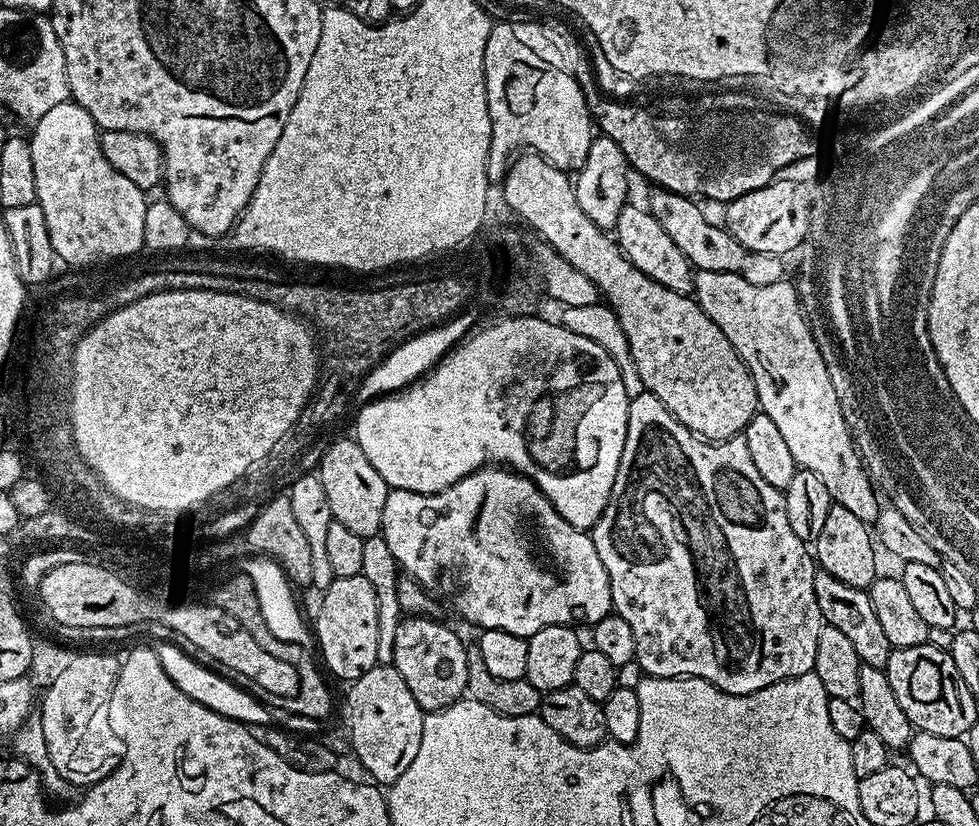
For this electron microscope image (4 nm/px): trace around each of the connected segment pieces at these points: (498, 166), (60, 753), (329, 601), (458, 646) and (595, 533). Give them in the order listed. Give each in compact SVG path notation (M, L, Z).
M500 22L493 23L490 38L486 38L484 77L492 127L489 181L503 181L510 161L521 150L531 150L535 155L543 156L556 168L578 170L583 166L586 154L590 154L594 125L586 98L574 77L570 74L562 76L547 64L540 63L528 49L517 45L512 32Z
M78 652L67 669L56 680L47 685L45 696L40 700L42 710L38 712L38 719L42 726L46 750L51 765L58 770L58 774L69 785L76 784L81 788L88 788L103 779L100 768L88 770L64 770L66 762L70 760L70 750L74 750L80 736L87 732L84 724L92 720L95 713L106 703L111 703L116 690L117 678L120 673L121 661L119 657L102 652Z
M362 575L350 578L337 578L331 586L323 589L320 609L316 612L316 626L314 624L314 640L320 644L320 652L324 655L322 664L329 673L333 672L343 682L351 682L366 674L378 664L378 602L374 598L374 586L366 582Z
M405 615L398 622L394 637L391 667L402 674L402 682L410 686L414 702L426 714L455 704L466 693L466 654L468 648L452 628L432 616Z
M644 391L631 397L628 401L626 442L622 446L618 474L614 478L606 510L602 510L598 522L590 529L590 535L594 550L598 550L598 558L602 558L602 566L608 575L615 615L626 618L630 625L634 634L635 659L645 676L693 676L710 682L726 694L745 696L813 671L814 654L818 654L818 634L822 634L825 625L822 610L818 610L818 598L814 594L818 565L809 545L800 540L794 530L790 530L783 491L770 486L770 482L766 482L766 478L758 474L754 458L750 458L750 446L746 446L743 435L709 442L682 426L682 422L678 422L678 418L674 418L674 414L670 414L670 410L666 410L666 406L662 406L662 402L654 398L654 394Z

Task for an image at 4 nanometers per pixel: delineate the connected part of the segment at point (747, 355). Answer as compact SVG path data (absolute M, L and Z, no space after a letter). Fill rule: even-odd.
M697 271L694 276L694 299L700 309L716 323L718 330L722 330L732 349L748 367L756 387L759 411L774 418L778 430L782 430L782 438L786 438L786 444L790 446L790 454L794 454L797 465L803 471L818 474L818 478L826 482L826 490L830 490L835 503L846 506L846 510L857 515L863 524L875 525L882 501L876 497L874 481L861 459L851 430L846 426L846 418L838 402L838 384L832 381L832 376L828 373L831 372L830 366L819 354L820 346L816 344L814 329L808 325L809 317L801 307L795 283L782 279L773 285L755 285L739 272Z

